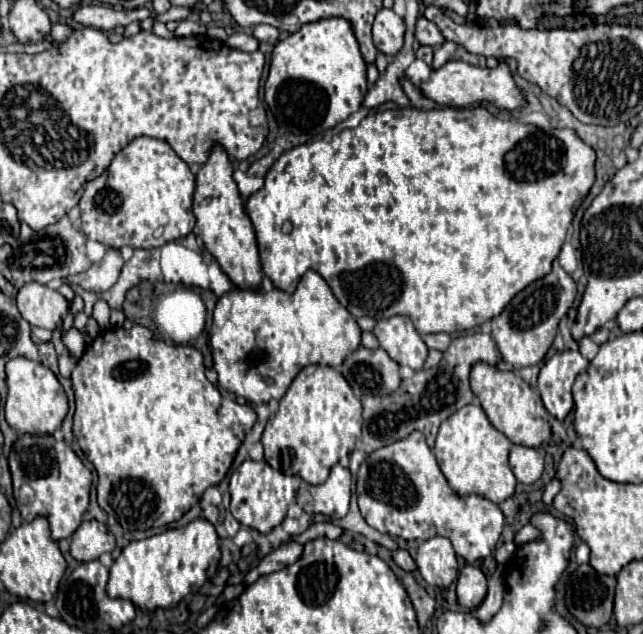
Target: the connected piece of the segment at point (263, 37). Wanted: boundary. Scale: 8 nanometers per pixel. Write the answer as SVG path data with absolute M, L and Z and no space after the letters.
M261 24L261 26L255 26L253 28L253 36L259 40L259 42L271 42L275 44L281 36L281 32L275 28L275 26L269 26L269 24Z

